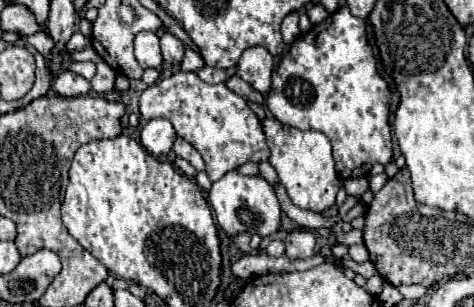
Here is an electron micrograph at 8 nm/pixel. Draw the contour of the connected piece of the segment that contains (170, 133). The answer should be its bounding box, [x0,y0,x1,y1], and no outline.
[140,119,176,157]

